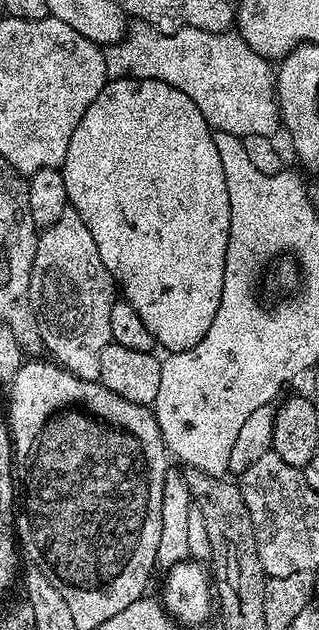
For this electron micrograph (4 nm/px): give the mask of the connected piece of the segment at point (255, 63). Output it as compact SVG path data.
M135 22L130 25L129 31L123 36L118 43L110 45L105 52L105 66L107 67L108 77L112 81L123 80L126 76L131 76L134 80L164 80L169 86L173 86L177 90L181 90L181 94L187 94L197 106L197 110L201 110L203 119L215 132L228 132L240 138L244 136L252 136L253 134L261 134L262 136L274 137L275 131L280 131L281 117L279 114L279 101L275 94L275 74L276 69L273 67L272 61L266 56L259 56L247 45L238 31L228 30L226 32L210 32L209 30L201 30L200 28L180 28L179 31L173 33L160 32L157 28L152 28L150 24Z

